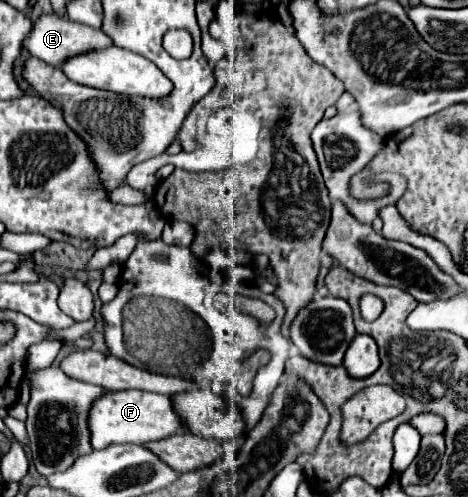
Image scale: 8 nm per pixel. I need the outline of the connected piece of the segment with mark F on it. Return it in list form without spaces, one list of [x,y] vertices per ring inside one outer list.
[[[121,390],[121,392],[101,394],[89,408],[87,424],[91,432],[91,446],[95,450],[107,448],[109,444],[115,442],[141,444],[141,442],[161,440],[183,428],[179,416],[173,412],[169,396],[143,392],[143,390]]]

